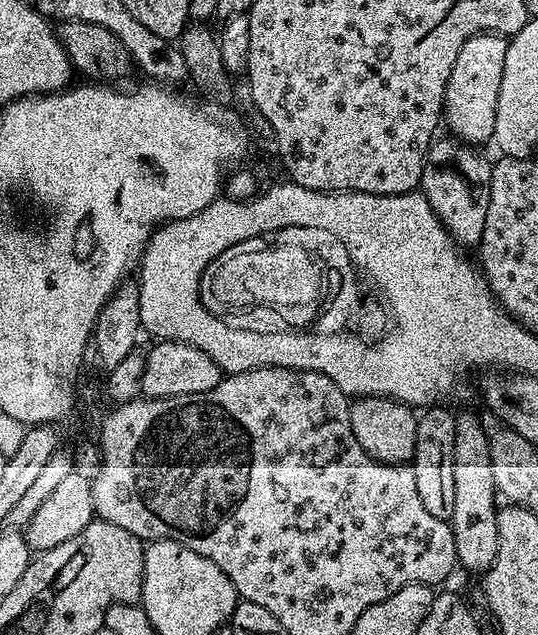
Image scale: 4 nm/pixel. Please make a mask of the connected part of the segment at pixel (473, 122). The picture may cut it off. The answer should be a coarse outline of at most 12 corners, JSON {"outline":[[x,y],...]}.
{"outline":[[469,38],[441,112],[465,145],[492,139],[508,41]]}

